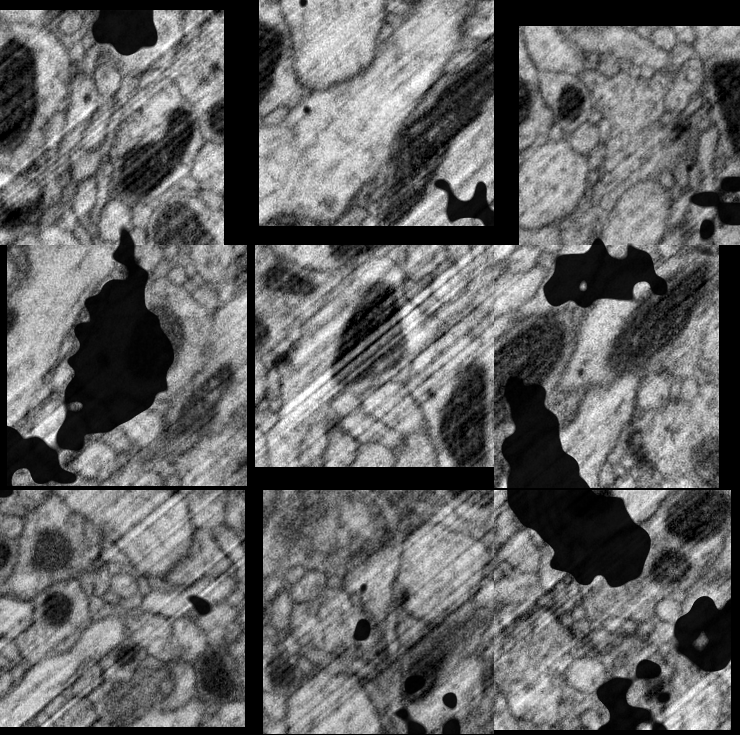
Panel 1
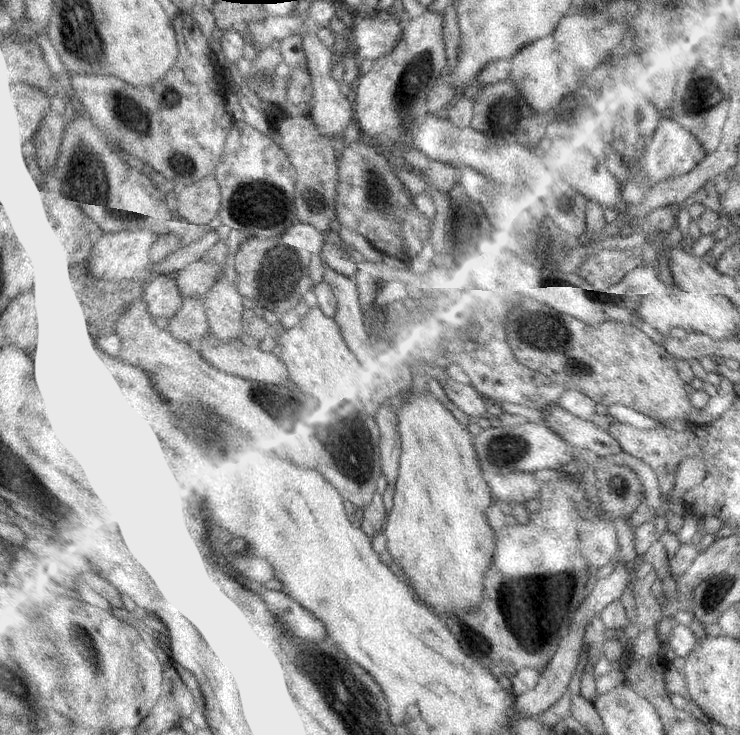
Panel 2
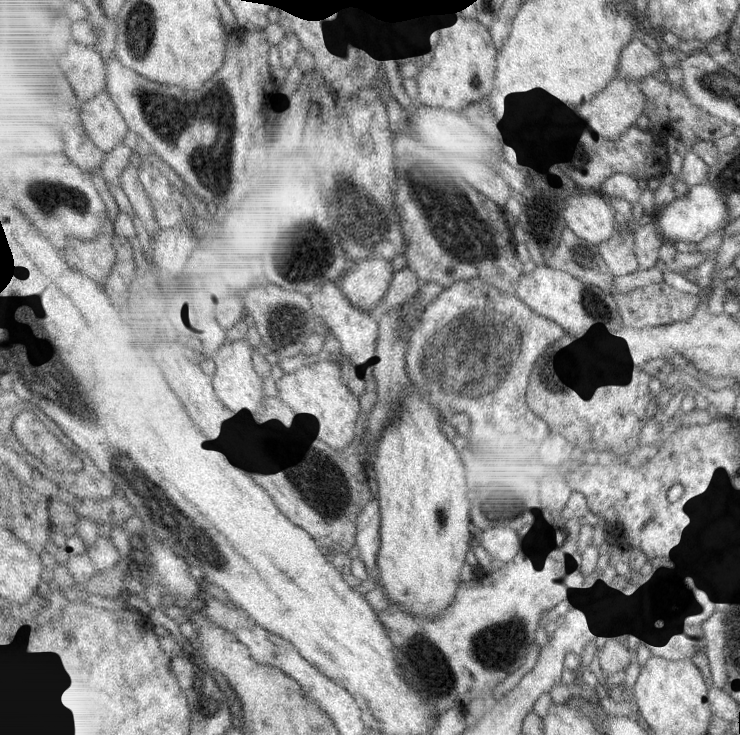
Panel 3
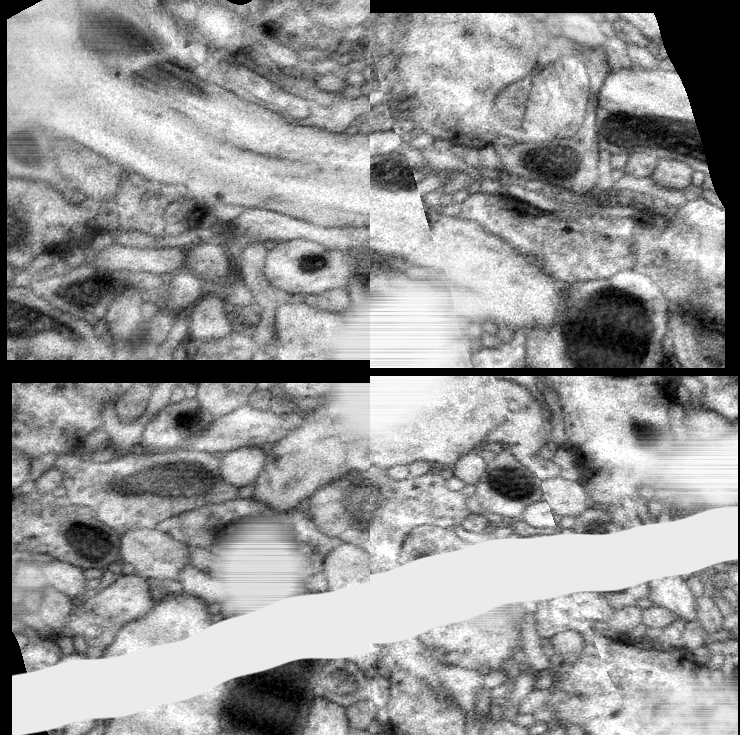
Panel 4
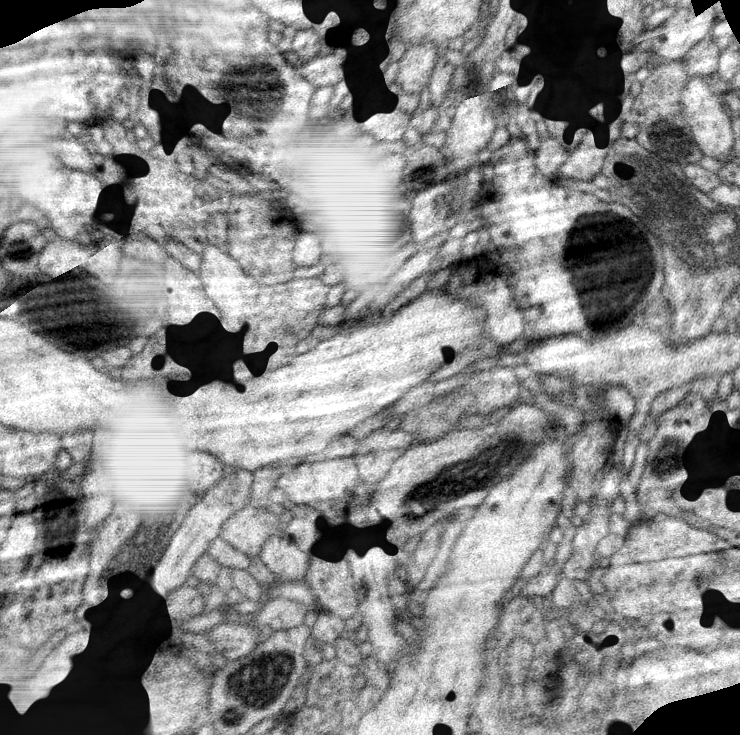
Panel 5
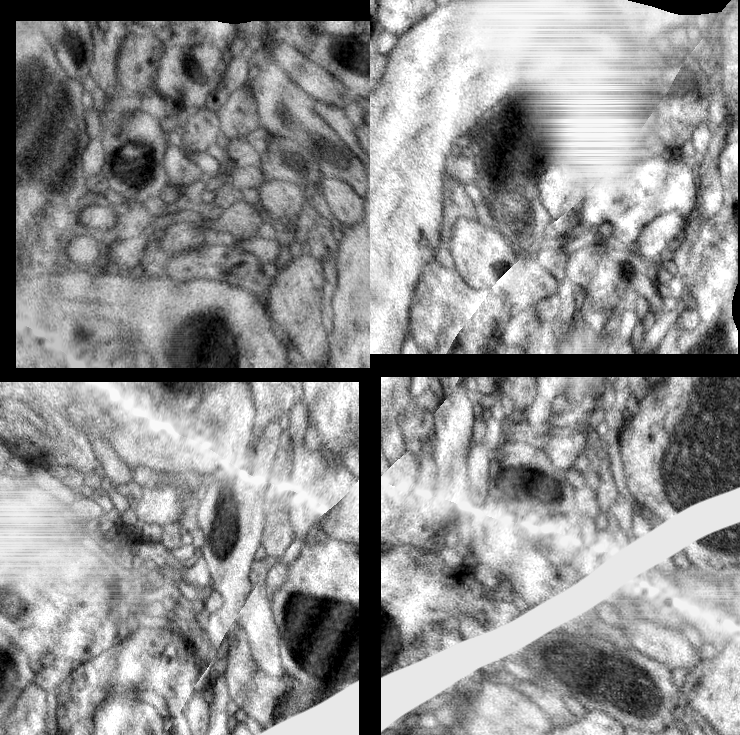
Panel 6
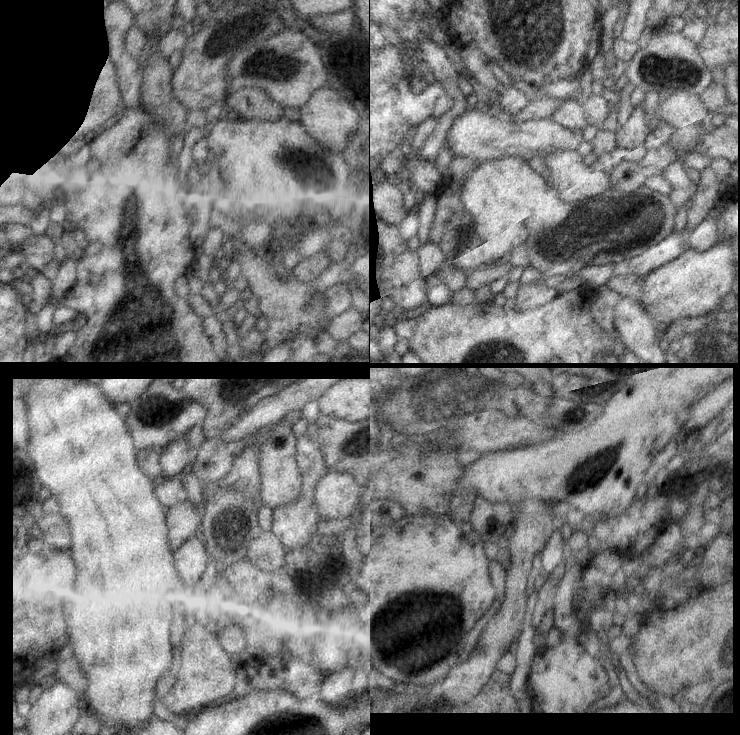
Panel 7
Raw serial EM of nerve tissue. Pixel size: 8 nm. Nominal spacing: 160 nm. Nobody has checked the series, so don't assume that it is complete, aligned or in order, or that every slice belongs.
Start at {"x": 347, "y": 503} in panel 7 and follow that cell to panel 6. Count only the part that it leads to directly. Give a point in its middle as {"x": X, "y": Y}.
{"x": 204, "y": 128}

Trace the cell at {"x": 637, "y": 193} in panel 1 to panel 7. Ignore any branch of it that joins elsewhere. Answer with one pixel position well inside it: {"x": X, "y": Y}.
{"x": 691, "y": 286}

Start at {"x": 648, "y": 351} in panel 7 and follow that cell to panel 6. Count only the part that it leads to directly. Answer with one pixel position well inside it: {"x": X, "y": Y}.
{"x": 599, "y": 729}

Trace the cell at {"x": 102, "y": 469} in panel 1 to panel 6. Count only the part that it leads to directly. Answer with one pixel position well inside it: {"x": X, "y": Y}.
{"x": 29, "y": 719}

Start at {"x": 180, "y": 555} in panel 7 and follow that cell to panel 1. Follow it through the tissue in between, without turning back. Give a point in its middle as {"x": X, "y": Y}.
{"x": 114, "y": 220}

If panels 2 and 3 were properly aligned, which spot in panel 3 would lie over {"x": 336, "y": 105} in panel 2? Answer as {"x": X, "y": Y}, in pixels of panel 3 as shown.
{"x": 404, "y": 104}

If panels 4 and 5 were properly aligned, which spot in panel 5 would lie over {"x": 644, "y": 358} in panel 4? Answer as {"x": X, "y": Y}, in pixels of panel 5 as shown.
{"x": 597, "y": 207}

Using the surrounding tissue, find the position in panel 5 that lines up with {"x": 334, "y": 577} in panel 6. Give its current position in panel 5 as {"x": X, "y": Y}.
{"x": 560, "y": 301}

